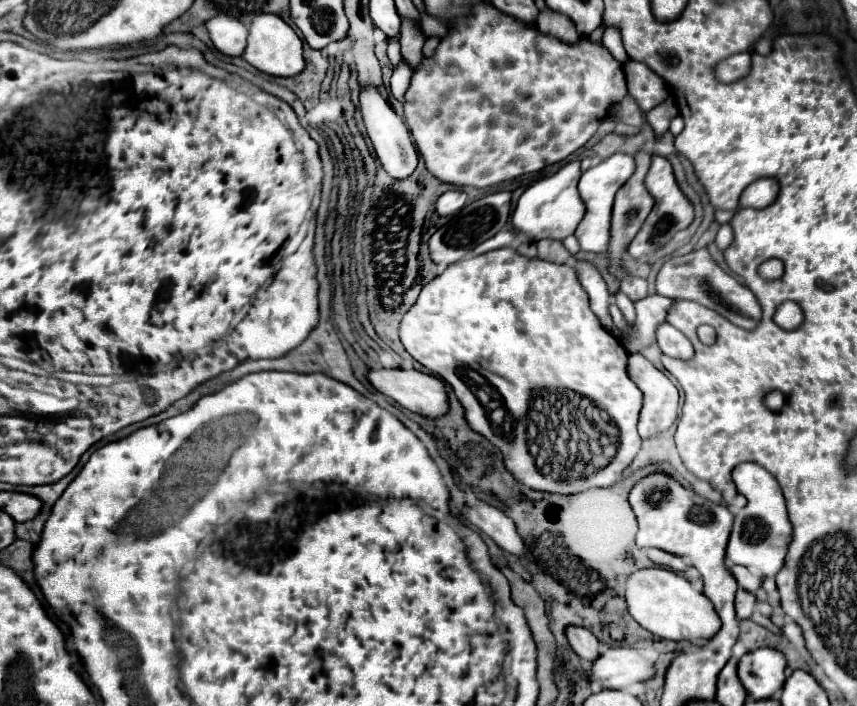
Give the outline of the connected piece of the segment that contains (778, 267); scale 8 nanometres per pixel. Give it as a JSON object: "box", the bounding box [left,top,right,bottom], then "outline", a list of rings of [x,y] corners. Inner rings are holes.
{"box":[760,260,782,278],"outline":[[[766,260],[766,264],[762,264],[760,272],[766,278],[776,278],[782,274],[782,262],[780,260]]]}

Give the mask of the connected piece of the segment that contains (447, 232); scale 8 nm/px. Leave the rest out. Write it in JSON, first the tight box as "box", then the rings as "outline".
{"box":[428,192,510,264],"outline":[[[510,192],[490,194],[490,196],[484,196],[484,198],[468,204],[468,206],[464,206],[460,212],[456,212],[448,220],[448,224],[440,226],[432,234],[432,238],[428,240],[428,250],[430,250],[432,262],[436,262],[436,264],[454,264],[454,262],[462,260],[482,240],[488,240],[490,236],[500,232],[506,226],[508,218],[510,218]]]}

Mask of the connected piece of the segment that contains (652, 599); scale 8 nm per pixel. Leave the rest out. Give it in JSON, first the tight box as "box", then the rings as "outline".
{"box":[624,568,720,640],"outline":[[[644,568],[630,574],[624,598],[630,616],[648,632],[666,640],[708,640],[720,628],[710,600],[702,592],[696,592],[686,578],[666,568]]]}

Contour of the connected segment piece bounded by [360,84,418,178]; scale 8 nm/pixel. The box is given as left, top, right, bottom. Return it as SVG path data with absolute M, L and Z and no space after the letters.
M372 84L362 86L362 92L360 92L360 110L362 110L364 126L366 126L368 138L372 140L374 154L376 154L376 160L380 162L380 166L392 178L406 178L406 176L410 176L410 172L414 172L414 168L418 164L418 154L416 154L416 148L412 144L412 138L410 138L406 122L392 110L388 100Z

